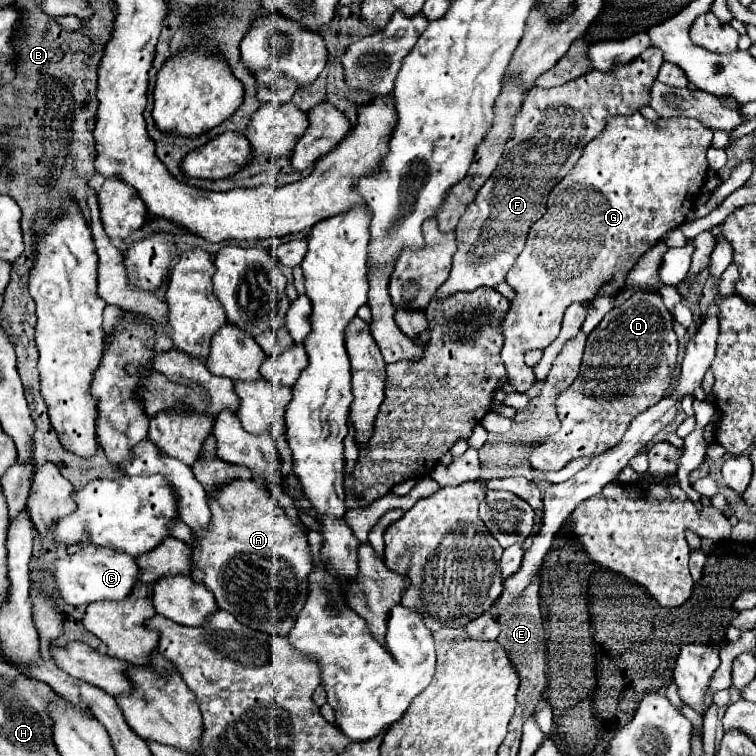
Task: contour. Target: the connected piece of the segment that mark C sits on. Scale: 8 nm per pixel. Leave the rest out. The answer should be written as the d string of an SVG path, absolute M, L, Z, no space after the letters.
M84 545L80 551L56 559L52 569L52 577L58 587L60 599L68 605L88 605L100 599L120 601L132 591L136 575L138 575L138 567L132 555L116 553L112 549L104 549L96 545Z

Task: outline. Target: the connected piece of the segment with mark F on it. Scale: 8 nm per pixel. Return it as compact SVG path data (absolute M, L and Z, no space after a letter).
M650 47L644 51L638 59L630 63L620 63L612 71L590 71L584 73L568 83L540 89L532 87L524 103L514 117L514 127L510 133L510 139L506 141L504 155L494 171L494 175L480 187L474 201L468 205L466 213L462 215L458 227L456 227L456 243L458 251L452 257L452 271L450 277L436 289L438 299L446 299L458 291L474 291L482 285L494 287L498 283L506 281L506 271L514 265L514 259L522 253L522 247L526 243L526 235L530 227L544 215L546 211L546 199L552 191L552 187L576 165L576 159L580 159L582 149L586 143L590 143L594 137L598 137L612 115L632 115L642 105L648 105L650 99L650 87L658 75L660 65L664 63L662 51L656 47Z

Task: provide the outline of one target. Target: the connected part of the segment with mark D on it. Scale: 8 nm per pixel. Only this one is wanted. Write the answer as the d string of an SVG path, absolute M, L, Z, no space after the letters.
M636 291L630 299L626 299L626 303L606 313L598 327L588 335L578 379L566 391L562 391L556 401L556 411L562 421L562 427L554 435L530 445L530 465L542 471L556 471L576 457L604 453L606 449L618 445L630 421L654 403L658 403L668 393L672 383L672 371L676 367L676 355L678 337L672 329L672 315L664 307L660 293Z

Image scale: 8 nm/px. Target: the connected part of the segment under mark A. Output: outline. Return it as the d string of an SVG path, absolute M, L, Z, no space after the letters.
M234 479L220 487L220 491L208 495L212 519L202 531L202 535L194 533L192 543L192 577L194 581L202 581L216 597L220 609L232 613L240 623L266 631L270 635L288 635L290 627L308 595L306 575L310 573L310 555L308 555L308 539L286 515L284 509L270 497L268 491L260 489L252 481Z

